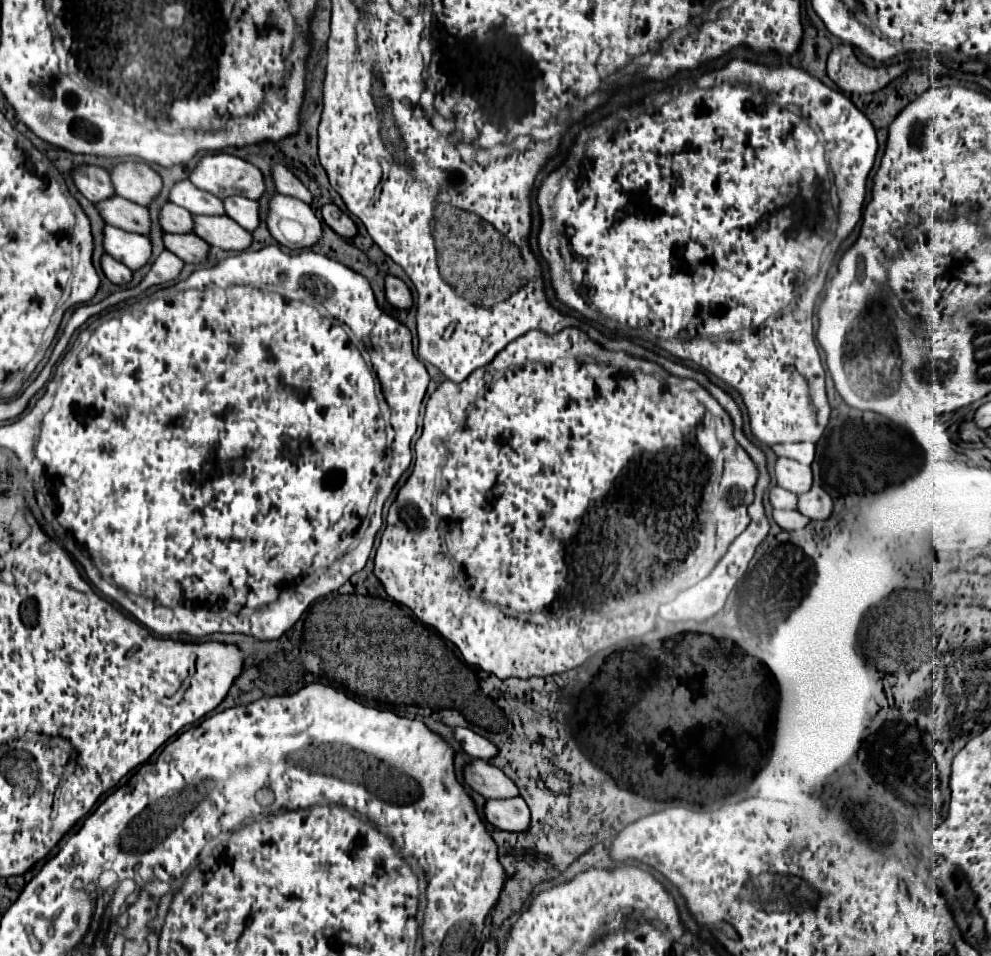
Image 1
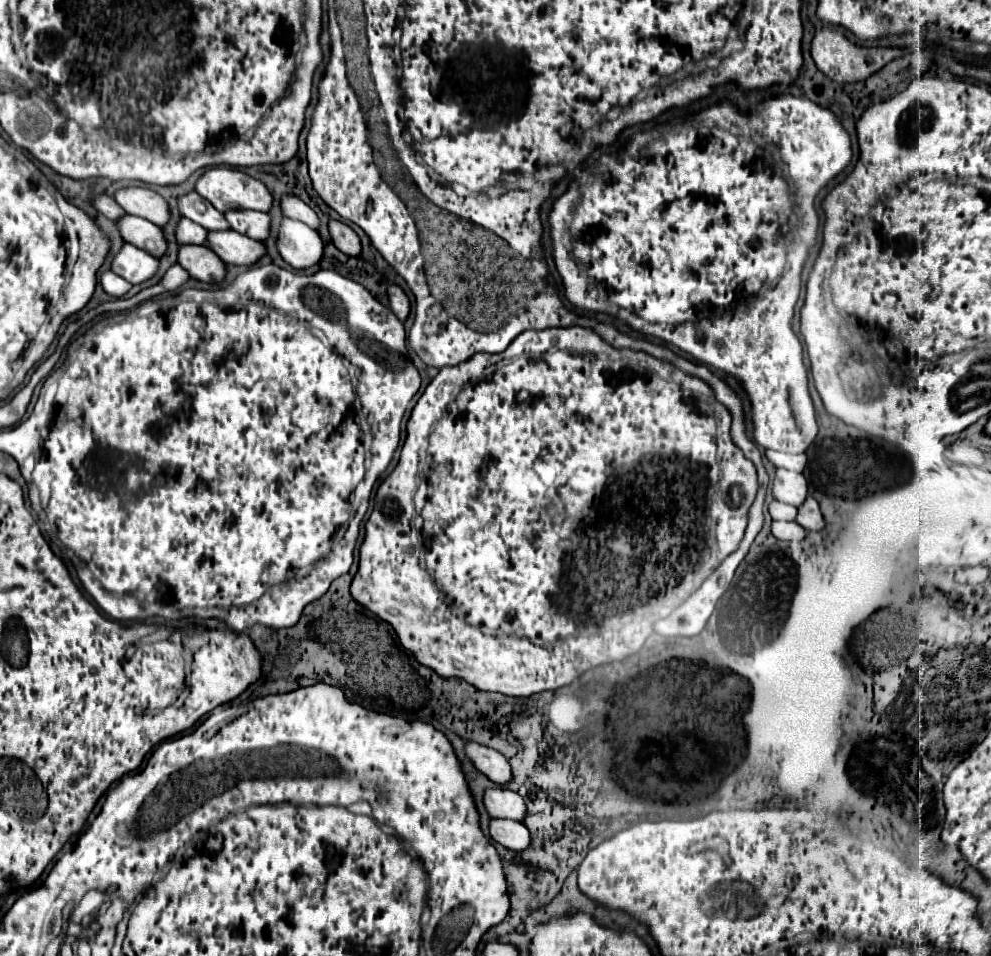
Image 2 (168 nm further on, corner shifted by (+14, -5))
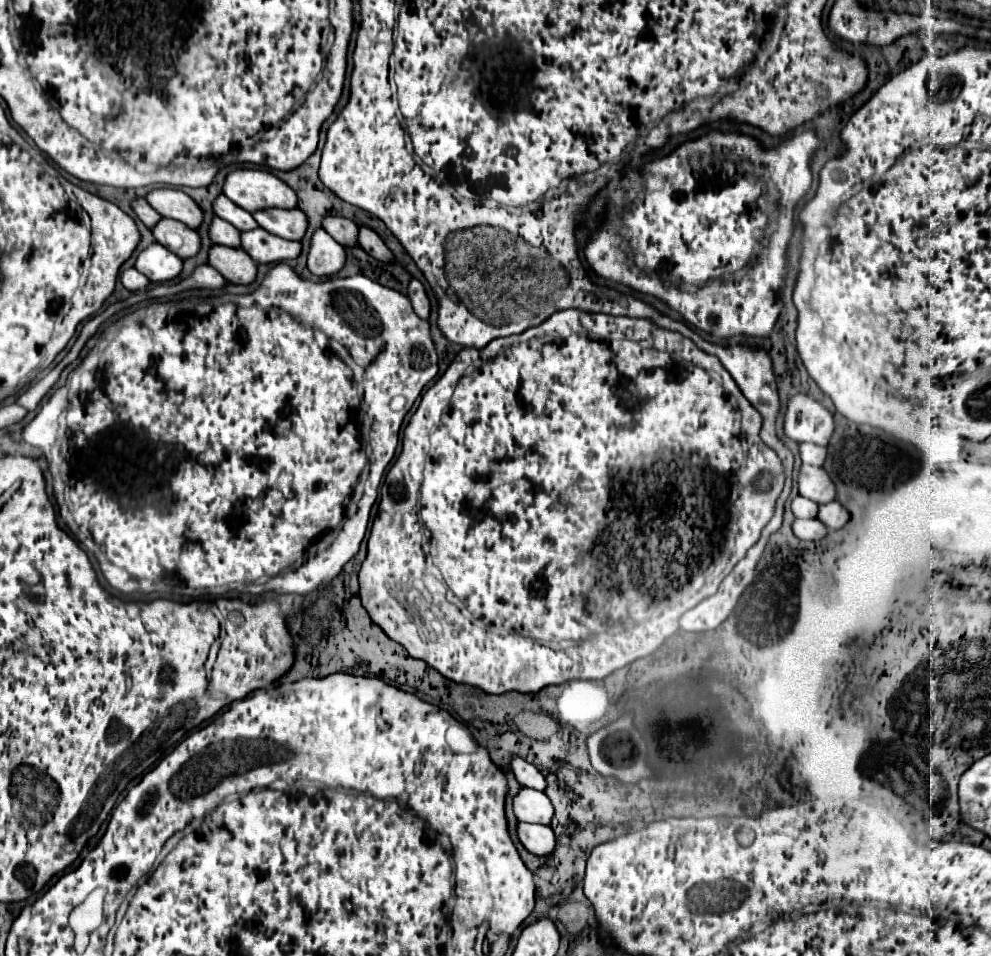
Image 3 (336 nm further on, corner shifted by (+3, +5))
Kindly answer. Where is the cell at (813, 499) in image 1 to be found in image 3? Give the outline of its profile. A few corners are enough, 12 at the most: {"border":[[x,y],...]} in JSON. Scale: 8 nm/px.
{"border":[[830,501],[820,505],[818,519],[828,529],[840,529],[850,519],[848,511]]}

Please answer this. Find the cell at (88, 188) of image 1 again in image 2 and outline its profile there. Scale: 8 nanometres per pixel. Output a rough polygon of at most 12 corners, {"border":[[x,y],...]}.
{"border":[[99,195],[95,207],[109,219],[121,219],[125,209],[109,195]]}

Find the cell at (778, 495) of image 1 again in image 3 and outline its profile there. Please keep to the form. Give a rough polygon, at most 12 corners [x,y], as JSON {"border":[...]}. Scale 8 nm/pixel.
{"border":[[804,497],[792,499],[792,513],[796,517],[812,519],[818,505]]}

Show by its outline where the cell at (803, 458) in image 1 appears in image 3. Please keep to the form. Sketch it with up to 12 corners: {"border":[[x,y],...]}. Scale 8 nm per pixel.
{"border":[[800,443],[802,463],[824,463],[826,447]]}

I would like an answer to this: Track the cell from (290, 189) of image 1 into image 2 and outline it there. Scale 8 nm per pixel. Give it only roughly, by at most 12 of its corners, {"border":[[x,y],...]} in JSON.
{"border":[[293,195],[281,199],[283,215],[319,231],[319,217]]}

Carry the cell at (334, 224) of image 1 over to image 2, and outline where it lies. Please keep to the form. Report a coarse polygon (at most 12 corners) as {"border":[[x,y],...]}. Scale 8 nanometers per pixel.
{"border":[[329,221],[339,251],[361,255],[361,239],[349,225]]}

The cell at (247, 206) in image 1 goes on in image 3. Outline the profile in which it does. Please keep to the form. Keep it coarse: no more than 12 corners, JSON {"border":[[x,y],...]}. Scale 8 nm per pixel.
{"border":[[270,207],[254,211],[262,229],[300,241],[306,215],[300,209]]}

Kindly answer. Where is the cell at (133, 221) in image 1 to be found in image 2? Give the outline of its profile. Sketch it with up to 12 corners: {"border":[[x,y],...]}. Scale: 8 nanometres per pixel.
{"border":[[125,215],[117,227],[127,243],[159,259],[167,253],[163,229]]}

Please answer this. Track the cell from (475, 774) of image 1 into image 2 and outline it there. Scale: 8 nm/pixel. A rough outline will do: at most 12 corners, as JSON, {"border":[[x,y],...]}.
{"border":[[511,789],[485,791],[491,819],[523,821],[525,799]]}

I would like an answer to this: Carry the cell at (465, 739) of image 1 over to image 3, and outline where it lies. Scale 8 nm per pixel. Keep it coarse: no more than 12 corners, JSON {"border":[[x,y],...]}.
{"border":[[518,755],[510,769],[522,787],[546,789],[544,775]]}

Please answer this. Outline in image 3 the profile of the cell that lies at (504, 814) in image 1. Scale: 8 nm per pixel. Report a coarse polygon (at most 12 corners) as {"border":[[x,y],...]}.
{"border":[[516,825],[520,843],[534,855],[548,855],[556,837],[548,825]]}

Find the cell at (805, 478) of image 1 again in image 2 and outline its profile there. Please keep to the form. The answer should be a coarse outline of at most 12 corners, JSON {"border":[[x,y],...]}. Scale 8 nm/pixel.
{"border":[[777,469],[773,495],[801,507],[807,480],[797,471]]}

